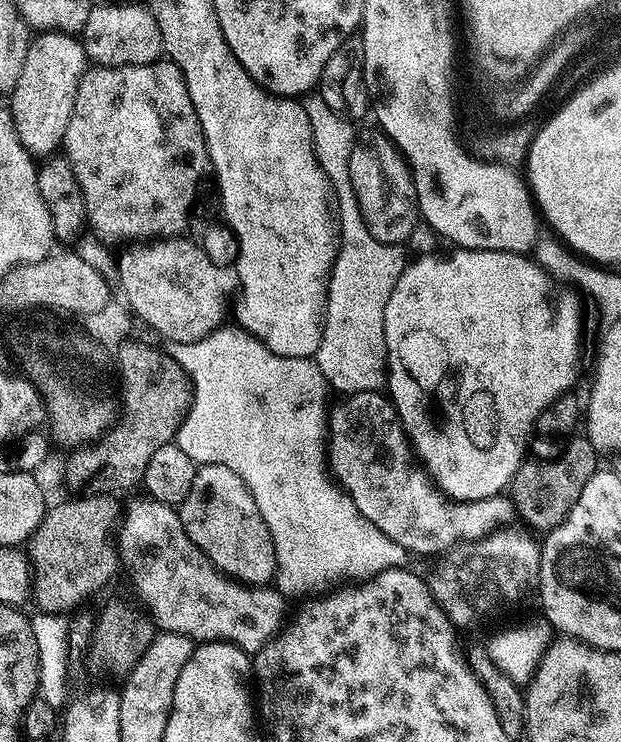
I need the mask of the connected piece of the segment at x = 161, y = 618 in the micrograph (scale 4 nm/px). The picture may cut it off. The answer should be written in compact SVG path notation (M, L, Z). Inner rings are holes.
M151 498L132 500L128 504L128 548L120 548L118 564L128 575L143 611L155 627L162 632L173 632L190 637L193 642L223 640L225 644L238 646L244 652L254 654L265 641L281 629L285 597L272 586L249 586L233 580L218 571L186 534L179 511L173 505L163 504Z

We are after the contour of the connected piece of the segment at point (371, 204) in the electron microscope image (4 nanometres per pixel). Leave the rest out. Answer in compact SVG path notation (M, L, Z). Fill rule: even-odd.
M361 131L357 135L350 154L350 180L358 198L359 212L371 237L387 244L405 243L418 221L416 191L407 161L383 132Z

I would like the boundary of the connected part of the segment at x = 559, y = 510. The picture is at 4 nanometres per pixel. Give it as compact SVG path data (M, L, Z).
M573 435L565 444L568 445L565 446L564 453L553 460L525 459L510 485L510 499L515 515L519 519L521 516L530 527L537 528L540 534L553 532L559 524L563 524L570 510L574 510L574 502L578 502L586 482L590 482L590 478L598 470L598 453L587 435Z

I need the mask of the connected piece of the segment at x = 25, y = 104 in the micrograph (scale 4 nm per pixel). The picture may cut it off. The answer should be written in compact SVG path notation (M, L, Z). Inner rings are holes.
M40 32L29 39L22 78L18 78L18 86L10 94L10 111L18 142L33 158L51 157L63 145L70 114L74 114L78 82L85 71L84 46L75 35Z

